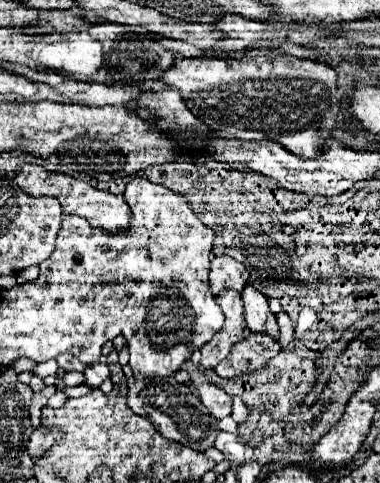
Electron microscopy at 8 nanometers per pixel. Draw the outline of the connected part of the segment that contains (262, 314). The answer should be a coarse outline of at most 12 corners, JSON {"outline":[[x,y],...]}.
{"outline":[[248,284],[242,292],[248,330],[278,340],[268,298]]}

